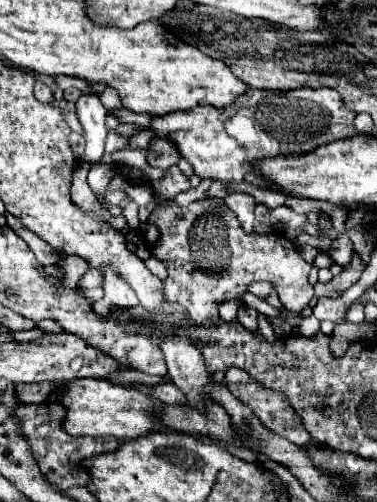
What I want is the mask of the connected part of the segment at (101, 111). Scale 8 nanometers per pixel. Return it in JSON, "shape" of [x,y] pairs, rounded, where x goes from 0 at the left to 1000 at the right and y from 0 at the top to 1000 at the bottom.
{"shape":[[[244,181],[239,189],[218,189],[202,205],[202,229],[223,257],[228,273],[228,321],[265,321],[281,285],[281,217],[265,205],[265,193]]]}

